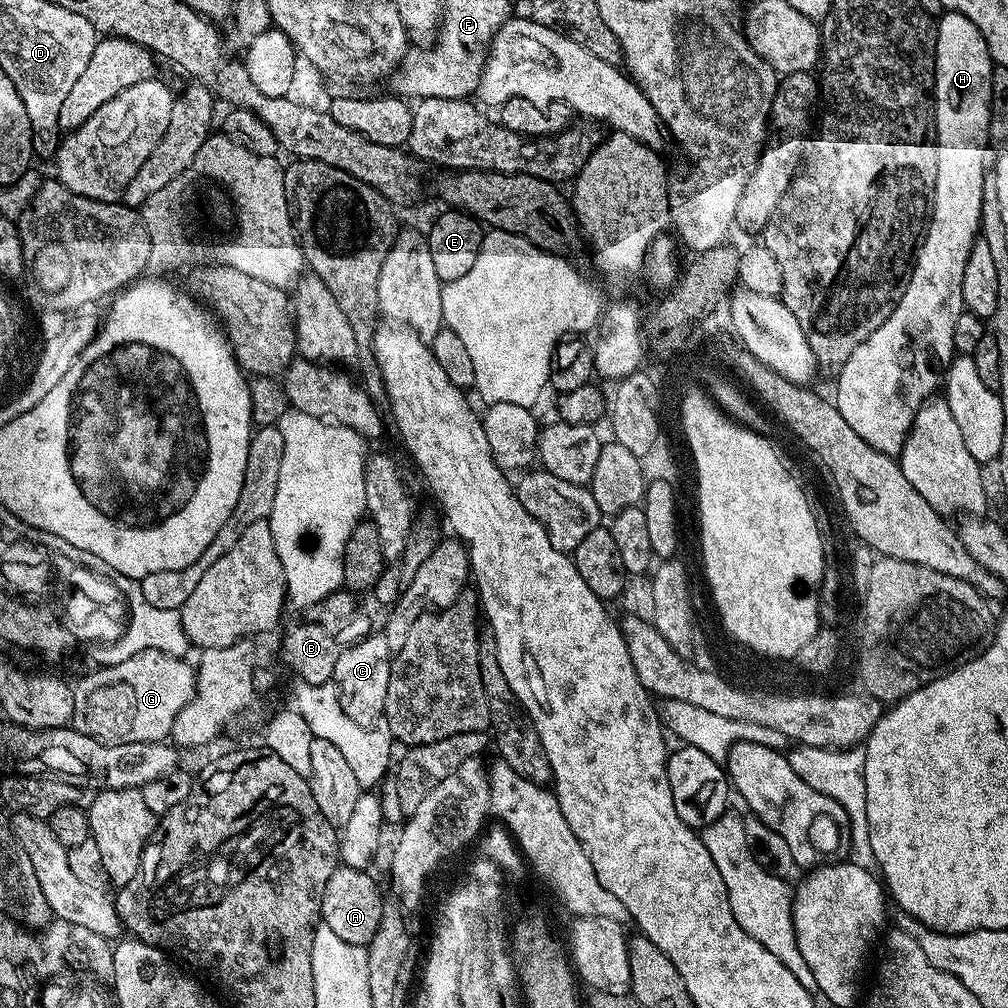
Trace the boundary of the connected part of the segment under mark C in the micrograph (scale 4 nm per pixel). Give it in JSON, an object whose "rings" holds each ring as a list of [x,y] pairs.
{"rings":[[[373,634],[365,636],[357,644],[352,644],[338,658],[338,666],[334,666],[332,680],[336,685],[346,718],[365,726],[372,726],[383,717],[393,655],[386,638],[382,634]]]}

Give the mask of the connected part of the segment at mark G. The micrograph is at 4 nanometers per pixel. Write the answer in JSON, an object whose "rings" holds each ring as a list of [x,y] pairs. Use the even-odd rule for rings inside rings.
{"rings":[[[146,649],[121,665],[97,667],[89,676],[75,681],[71,727],[103,744],[167,741],[174,718],[196,692],[196,669],[187,662],[179,656]]]}

